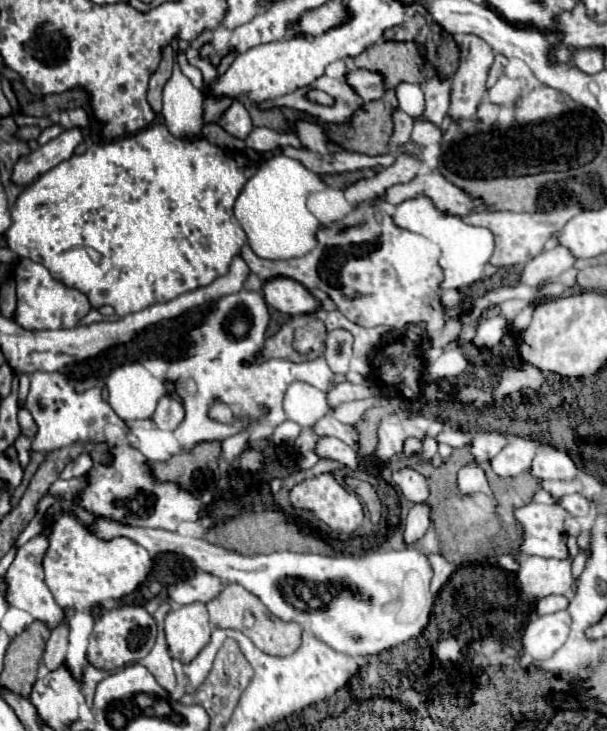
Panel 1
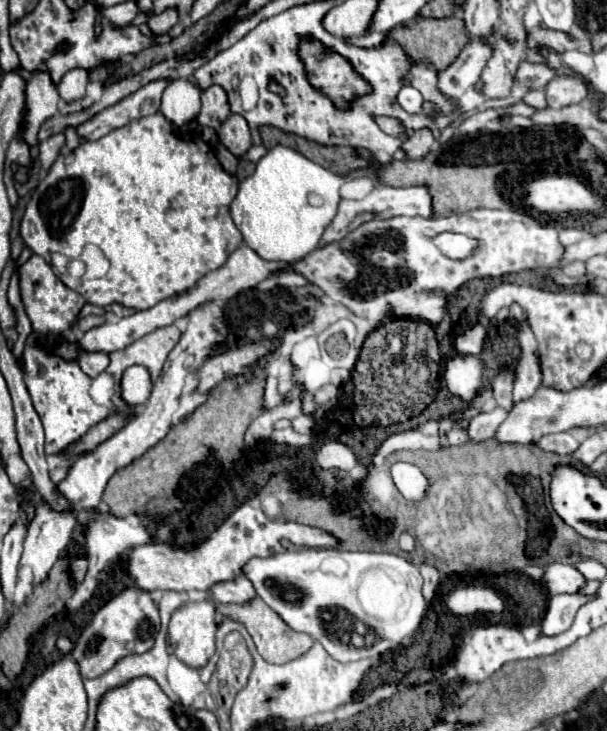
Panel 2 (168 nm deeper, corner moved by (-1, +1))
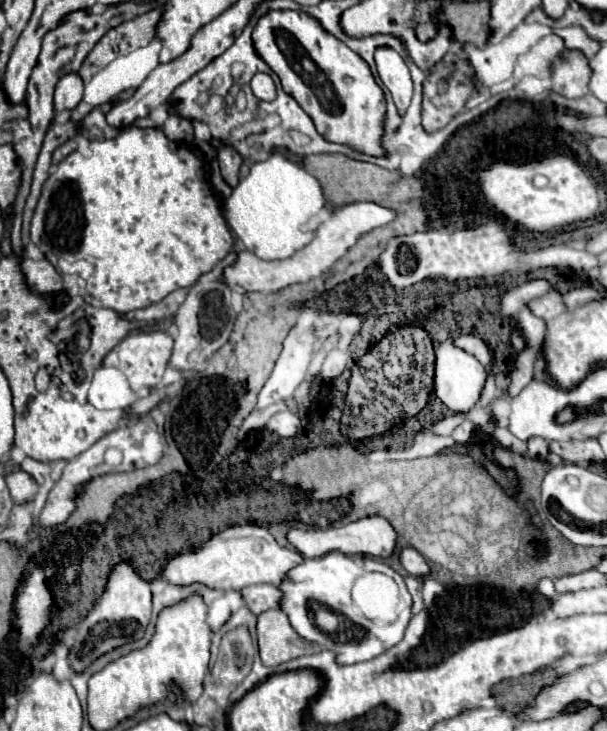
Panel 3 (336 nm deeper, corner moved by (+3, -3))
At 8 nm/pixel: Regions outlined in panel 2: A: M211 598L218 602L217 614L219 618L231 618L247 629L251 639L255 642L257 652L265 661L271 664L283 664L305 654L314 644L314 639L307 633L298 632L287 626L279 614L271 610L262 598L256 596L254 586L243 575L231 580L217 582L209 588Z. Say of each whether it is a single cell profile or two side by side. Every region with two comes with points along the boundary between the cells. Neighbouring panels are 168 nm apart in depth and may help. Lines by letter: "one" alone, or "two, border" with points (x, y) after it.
A: two, border (255, 596), (242, 603), (219, 603)

